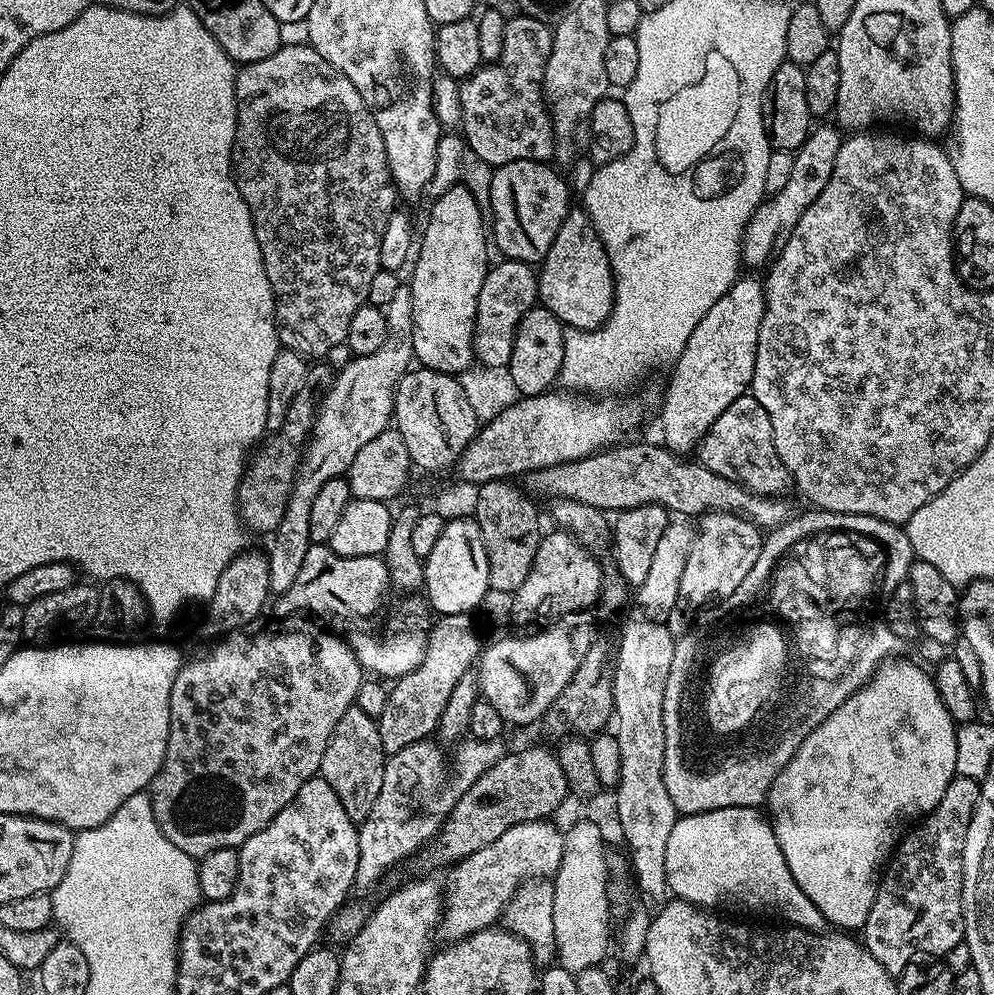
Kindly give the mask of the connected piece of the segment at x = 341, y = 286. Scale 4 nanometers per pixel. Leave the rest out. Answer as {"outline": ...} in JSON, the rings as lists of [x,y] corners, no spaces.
{"outline":[[[308,44],[282,46],[270,58],[262,62],[245,64],[236,74],[236,137],[232,147],[232,176],[238,186],[238,194],[250,210],[254,222],[254,234],[262,250],[262,262],[266,266],[266,278],[270,278],[272,295],[276,297],[276,333],[285,349],[297,352],[305,358],[324,358],[332,347],[345,343],[350,330],[350,318],[368,299],[370,281],[374,274],[382,271],[379,262],[382,236],[392,212],[398,208],[396,184],[390,174],[386,158],[386,142],[382,142],[382,130],[374,122],[374,114],[362,102],[362,94],[354,87],[354,82],[346,78],[322,54],[318,54]]]}

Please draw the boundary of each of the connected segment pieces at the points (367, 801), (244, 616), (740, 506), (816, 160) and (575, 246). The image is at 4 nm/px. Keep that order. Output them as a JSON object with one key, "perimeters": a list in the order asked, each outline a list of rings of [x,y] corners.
{"perimeters":[[[[357,706],[348,708],[338,726],[334,726],[334,734],[320,763],[319,775],[334,786],[338,802],[342,802],[342,810],[346,810],[350,819],[362,822],[370,814],[374,801],[378,799],[378,790],[382,790],[385,759],[379,723]]],[[[246,550],[231,560],[229,566],[223,570],[215,586],[215,594],[208,601],[208,615],[198,626],[199,634],[209,640],[216,640],[227,634],[235,633],[247,627],[263,608],[267,598],[270,598],[269,564],[263,553]]],[[[621,442],[613,447],[605,448],[602,452],[595,452],[581,460],[572,460],[568,464],[546,466],[542,470],[526,472],[522,477],[522,487],[529,496],[541,498],[555,498],[558,500],[574,500],[586,502],[586,506],[599,508],[605,514],[619,514],[628,508],[641,508],[647,504],[661,504],[669,513],[680,518],[699,518],[705,512],[733,512],[736,516],[744,516],[751,524],[761,530],[771,530],[782,526],[794,515],[792,504],[784,496],[756,496],[748,489],[737,484],[735,480],[726,478],[722,474],[714,474],[714,470],[706,470],[699,462],[687,464],[687,459],[681,458],[667,448],[656,444],[628,444]]],[[[816,126],[811,129],[808,141],[794,155],[793,169],[786,186],[783,186],[782,190],[771,193],[756,208],[756,213],[752,215],[744,231],[744,241],[740,243],[740,258],[745,269],[756,270],[752,268],[760,267],[763,269],[765,266],[771,265],[782,250],[782,246],[786,246],[790,234],[794,234],[794,226],[798,226],[798,218],[802,218],[802,214],[806,214],[806,210],[810,210],[814,198],[818,198],[818,194],[822,194],[826,182],[830,182],[830,174],[834,174],[834,158],[838,158],[838,150],[842,143],[841,129],[836,126],[831,127],[819,128]]],[[[570,210],[558,226],[558,234],[550,246],[548,253],[538,268],[540,282],[539,303],[550,314],[558,317],[561,324],[578,330],[595,330],[600,328],[610,318],[614,306],[614,278],[610,270],[610,258],[598,238],[598,230],[594,230],[594,222],[590,222],[587,212],[583,210]]]]}

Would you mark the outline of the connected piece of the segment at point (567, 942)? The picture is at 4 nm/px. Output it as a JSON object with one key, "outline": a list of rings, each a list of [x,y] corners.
{"outline":[[[580,820],[564,832],[562,862],[558,866],[554,890],[554,942],[559,967],[571,972],[603,965],[608,952],[608,857],[604,836],[592,820]]]}

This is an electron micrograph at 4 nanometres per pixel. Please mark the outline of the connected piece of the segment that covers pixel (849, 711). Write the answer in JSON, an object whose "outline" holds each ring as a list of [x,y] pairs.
{"outline":[[[892,660],[889,664],[882,666],[880,664],[872,673],[870,681],[852,696],[846,698],[842,705],[838,706],[820,726],[814,729],[801,742],[800,748],[793,751],[788,763],[775,774],[766,804],[767,807],[772,807],[770,819],[774,834],[778,838],[778,846],[782,846],[782,854],[786,854],[786,866],[790,866],[790,874],[794,874],[794,882],[798,882],[806,898],[810,898],[810,902],[814,902],[814,906],[822,910],[825,921],[837,929],[863,929],[866,918],[870,914],[870,906],[874,906],[878,873],[885,861],[891,857],[898,843],[898,837],[905,831],[904,820],[915,821],[917,818],[923,818],[934,810],[934,806],[938,806],[938,802],[942,802],[942,794],[946,794],[946,786],[952,781],[953,776],[957,775],[955,766],[957,727],[958,724],[943,704],[933,673],[919,668],[912,660]]]}

